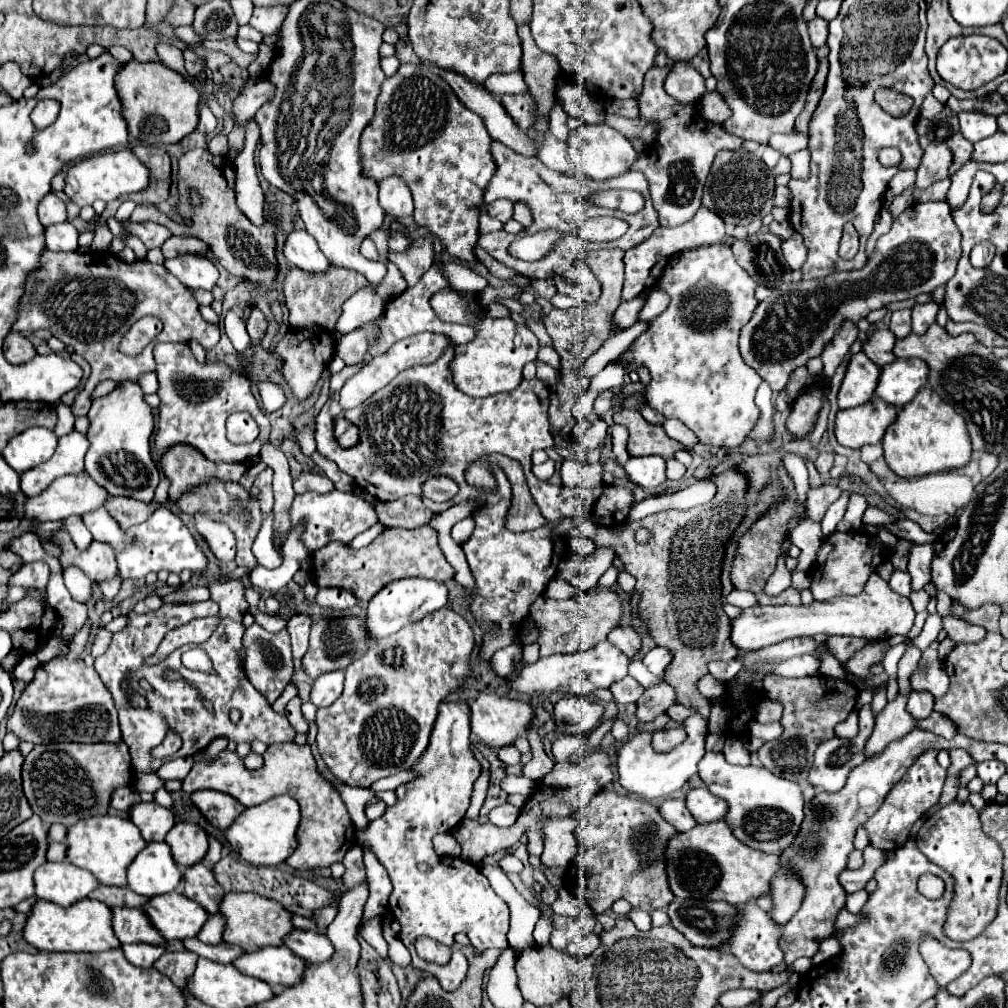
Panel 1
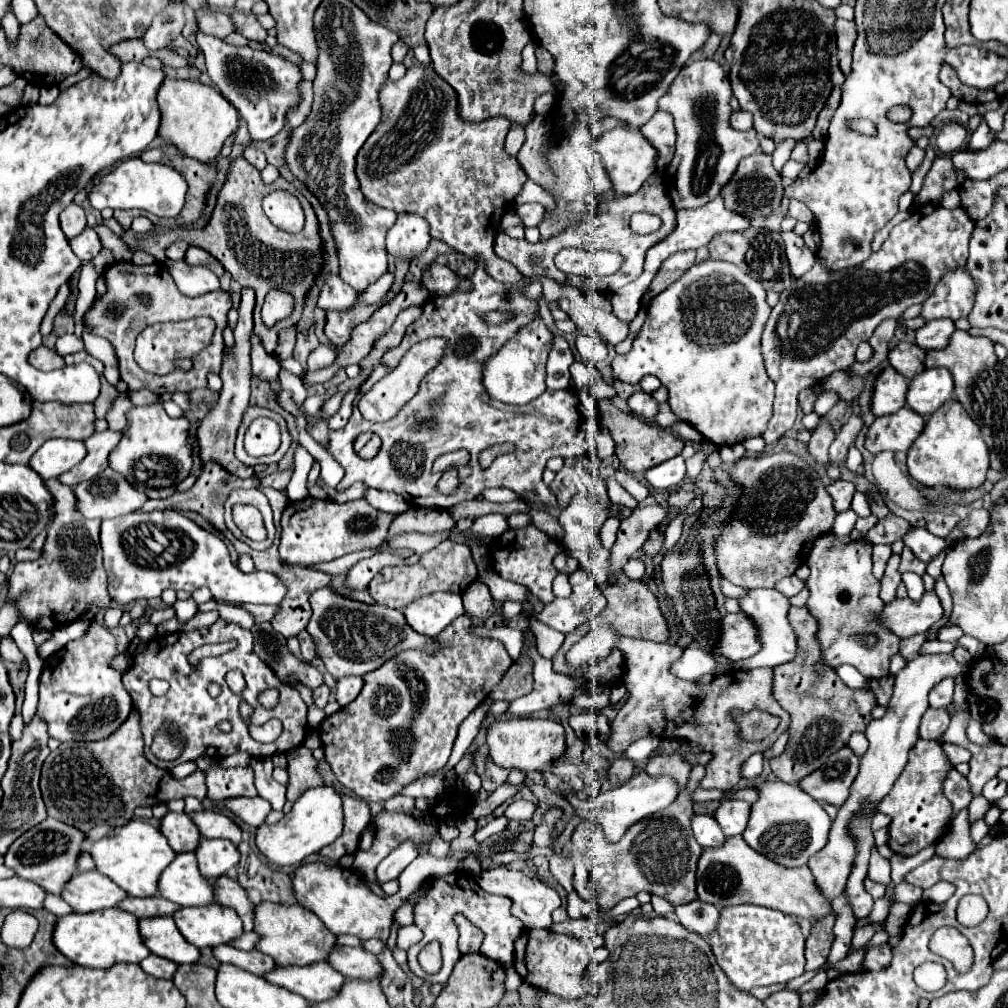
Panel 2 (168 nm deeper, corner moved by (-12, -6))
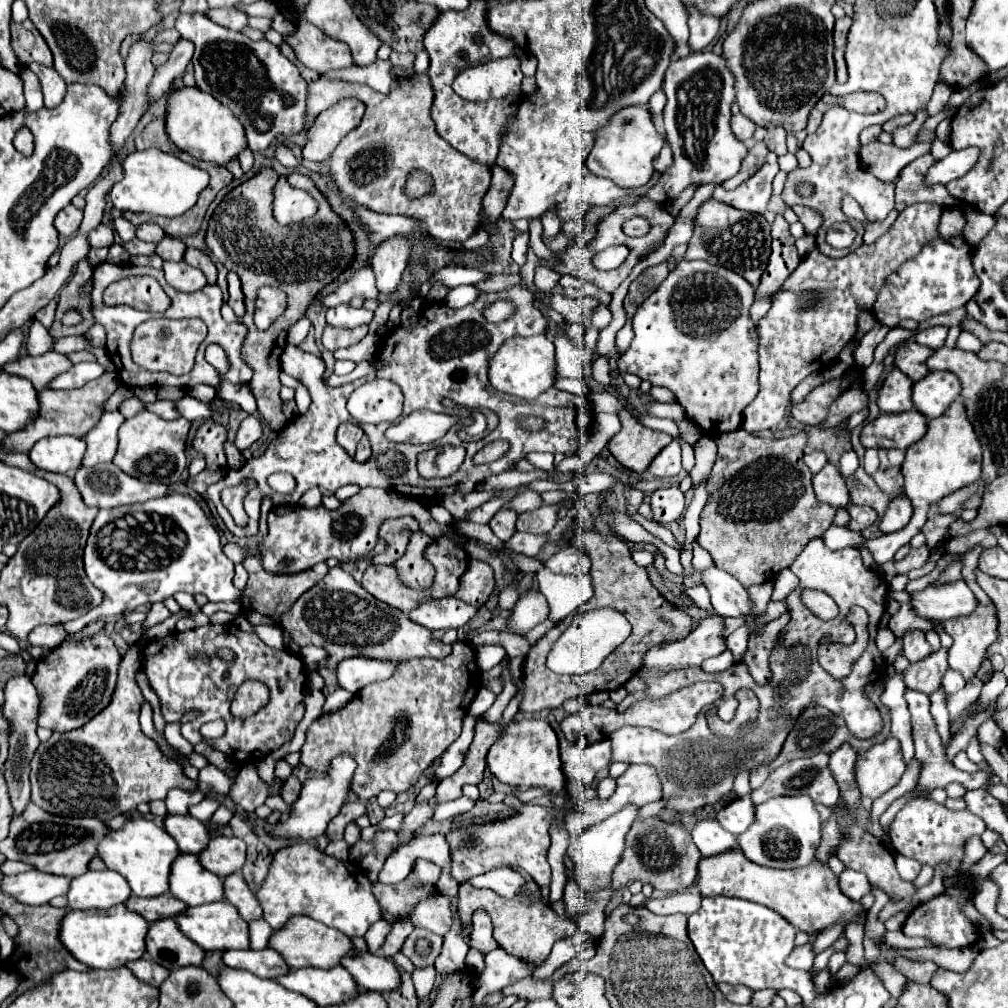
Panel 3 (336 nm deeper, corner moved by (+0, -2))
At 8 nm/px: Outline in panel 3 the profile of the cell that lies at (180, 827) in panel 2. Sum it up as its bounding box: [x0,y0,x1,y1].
[164,815,212,855]

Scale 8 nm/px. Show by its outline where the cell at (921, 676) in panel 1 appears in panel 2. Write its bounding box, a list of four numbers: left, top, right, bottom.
[966,719,992,745]

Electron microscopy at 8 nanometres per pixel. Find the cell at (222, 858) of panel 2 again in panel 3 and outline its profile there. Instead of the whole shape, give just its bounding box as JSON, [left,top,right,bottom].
[200,837,246,877]

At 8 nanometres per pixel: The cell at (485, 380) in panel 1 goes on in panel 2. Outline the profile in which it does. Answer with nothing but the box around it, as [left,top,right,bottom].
[482,319,552,405]

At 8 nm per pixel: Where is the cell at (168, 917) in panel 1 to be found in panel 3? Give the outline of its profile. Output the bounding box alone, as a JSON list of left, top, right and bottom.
[174,899,250,951]

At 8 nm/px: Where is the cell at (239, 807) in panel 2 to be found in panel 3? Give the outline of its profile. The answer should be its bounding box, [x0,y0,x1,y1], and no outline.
[230,765,284,811]

